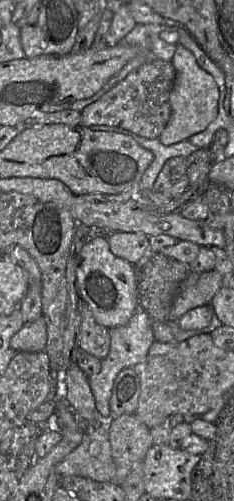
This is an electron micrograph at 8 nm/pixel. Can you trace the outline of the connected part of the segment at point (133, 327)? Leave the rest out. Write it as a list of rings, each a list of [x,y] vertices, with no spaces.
[[[138,308],[127,324],[109,329],[110,351],[102,360],[101,371],[96,375],[88,377],[96,408],[104,418],[113,419],[111,417],[109,401],[117,375],[123,369],[133,368],[138,363],[146,361],[149,357],[149,349],[155,341],[152,323],[149,315],[142,308]]]

